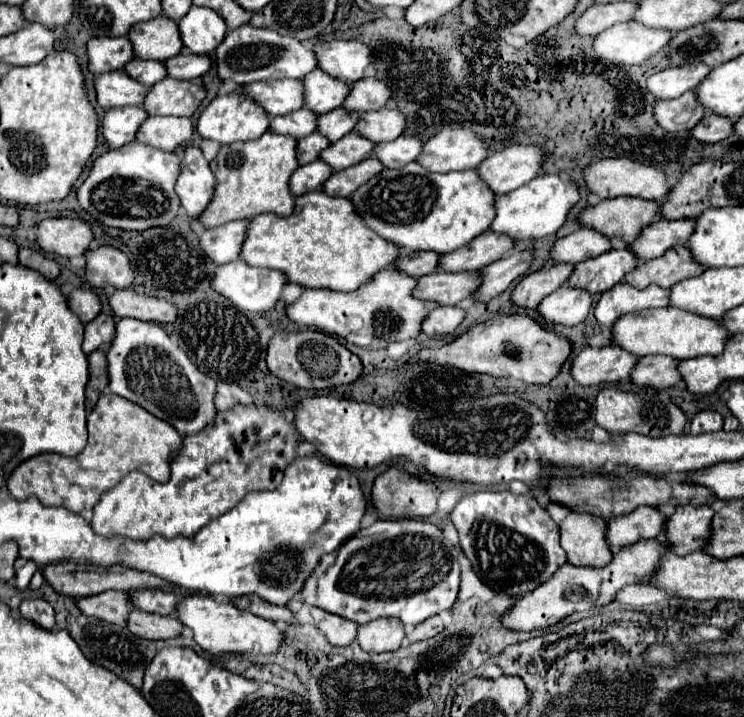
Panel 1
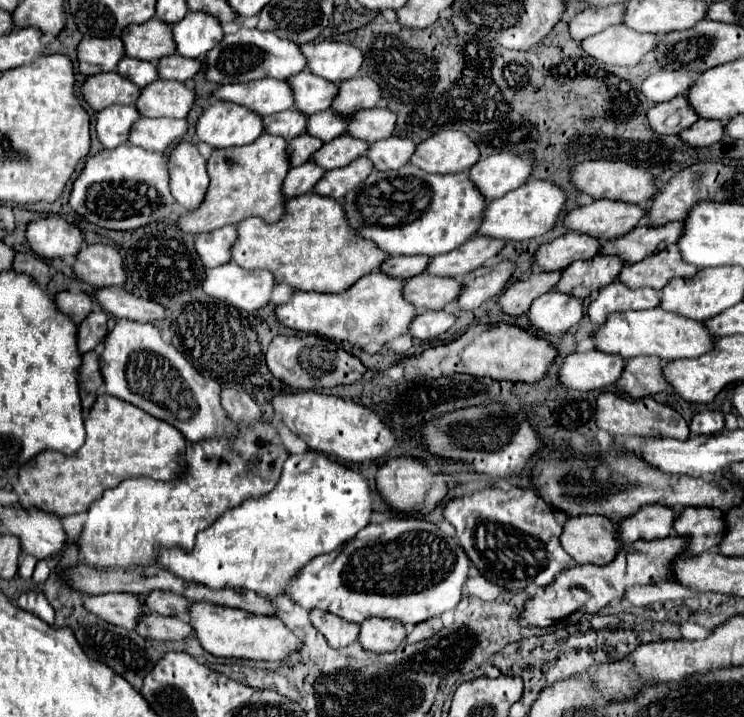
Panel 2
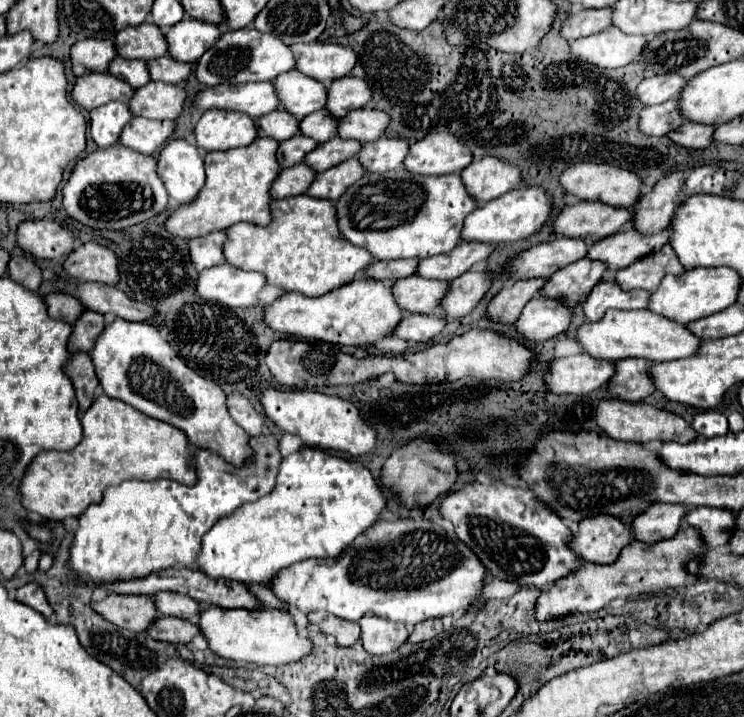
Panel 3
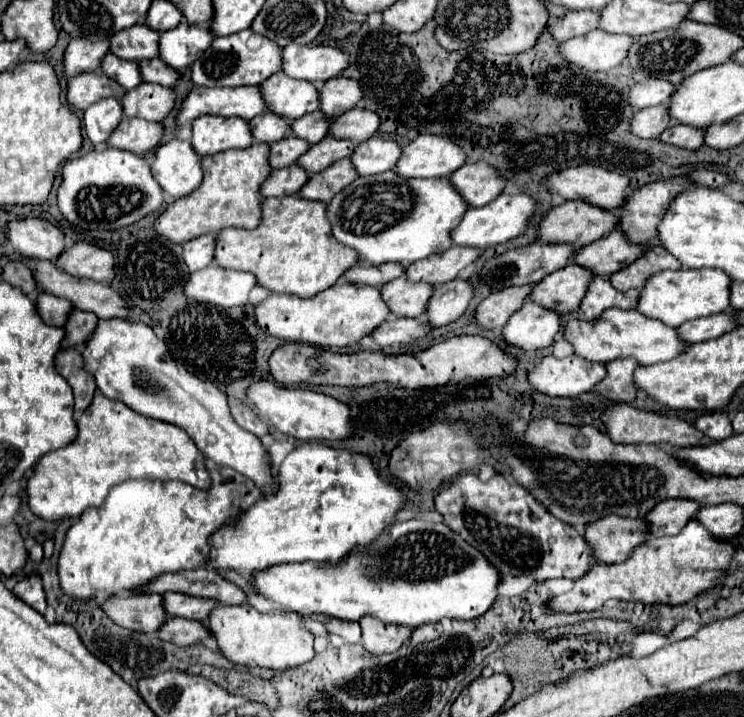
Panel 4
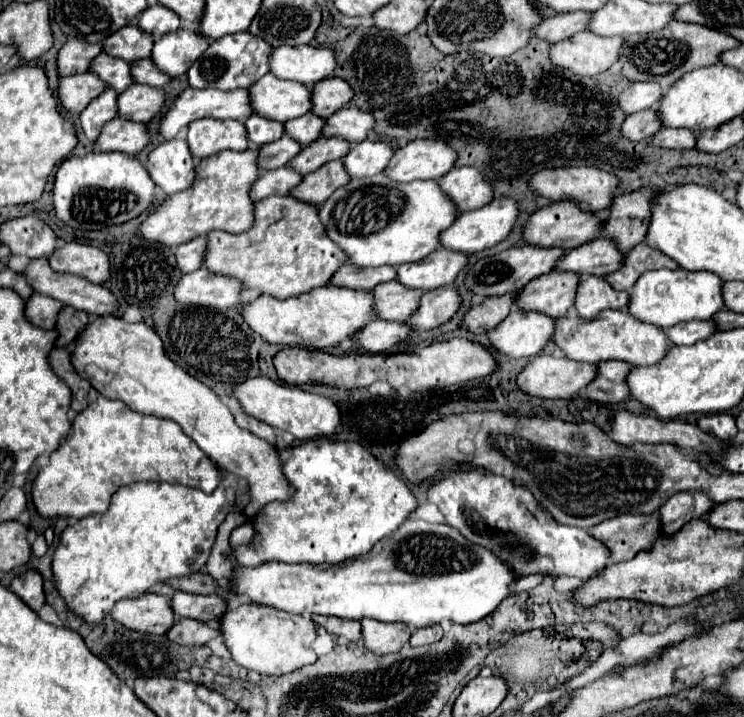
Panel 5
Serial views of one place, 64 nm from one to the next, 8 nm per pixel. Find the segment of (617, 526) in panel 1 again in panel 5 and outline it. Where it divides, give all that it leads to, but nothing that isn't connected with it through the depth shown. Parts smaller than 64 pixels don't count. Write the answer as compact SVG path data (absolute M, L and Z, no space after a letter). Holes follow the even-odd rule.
M702 490L674 492L674 496L670 496L670 500L658 510L662 516L662 530L666 534L674 534L690 520L706 516L712 508L714 500Z

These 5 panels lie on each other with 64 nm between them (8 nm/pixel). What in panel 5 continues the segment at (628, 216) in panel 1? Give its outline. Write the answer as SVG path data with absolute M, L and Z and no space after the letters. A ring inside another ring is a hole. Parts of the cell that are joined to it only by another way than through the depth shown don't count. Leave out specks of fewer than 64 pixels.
M554 202L550 206L542 206L538 208L524 224L522 230L522 238L526 244L530 246L538 246L538 248L564 248L564 250L572 250L576 246L582 246L584 242L592 240L594 236L600 234L600 226L602 220L596 218L590 212L582 212L574 202Z

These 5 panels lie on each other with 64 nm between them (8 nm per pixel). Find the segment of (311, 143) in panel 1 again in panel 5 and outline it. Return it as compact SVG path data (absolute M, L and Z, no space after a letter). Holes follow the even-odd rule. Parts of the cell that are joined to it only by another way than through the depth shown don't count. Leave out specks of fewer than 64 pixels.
M284 134L280 140L274 140L270 144L260 146L258 170L264 172L264 170L276 170L280 166L286 166L300 150L302 150L302 146Z

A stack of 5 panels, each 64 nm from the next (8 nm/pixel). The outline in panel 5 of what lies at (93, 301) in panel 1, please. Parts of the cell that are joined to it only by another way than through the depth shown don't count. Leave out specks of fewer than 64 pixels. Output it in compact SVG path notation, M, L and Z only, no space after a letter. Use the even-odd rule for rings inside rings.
M32 294L30 300L26 302L26 320L38 328L52 330L54 316L58 316L60 308L62 308L62 302L42 294Z

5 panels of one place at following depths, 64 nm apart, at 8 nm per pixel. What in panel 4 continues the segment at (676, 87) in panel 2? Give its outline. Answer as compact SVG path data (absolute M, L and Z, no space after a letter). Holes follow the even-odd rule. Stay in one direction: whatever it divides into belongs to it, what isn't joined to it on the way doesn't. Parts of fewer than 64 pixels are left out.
M646 78L632 86L632 90L628 92L628 104L632 106L632 110L658 106L658 104L668 102L672 92L674 92L674 86L666 84L666 80Z

